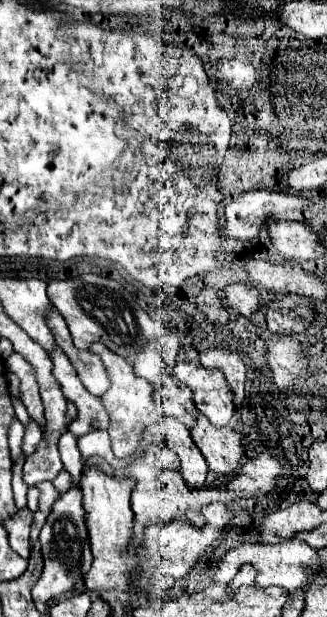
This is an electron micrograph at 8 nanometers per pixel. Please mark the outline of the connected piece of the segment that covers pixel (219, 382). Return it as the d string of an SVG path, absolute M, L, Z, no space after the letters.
M182 361L174 367L174 373L190 385L194 393L194 405L210 419L212 425L228 425L236 415L234 393L226 383L226 377L218 369L206 369L200 363Z

